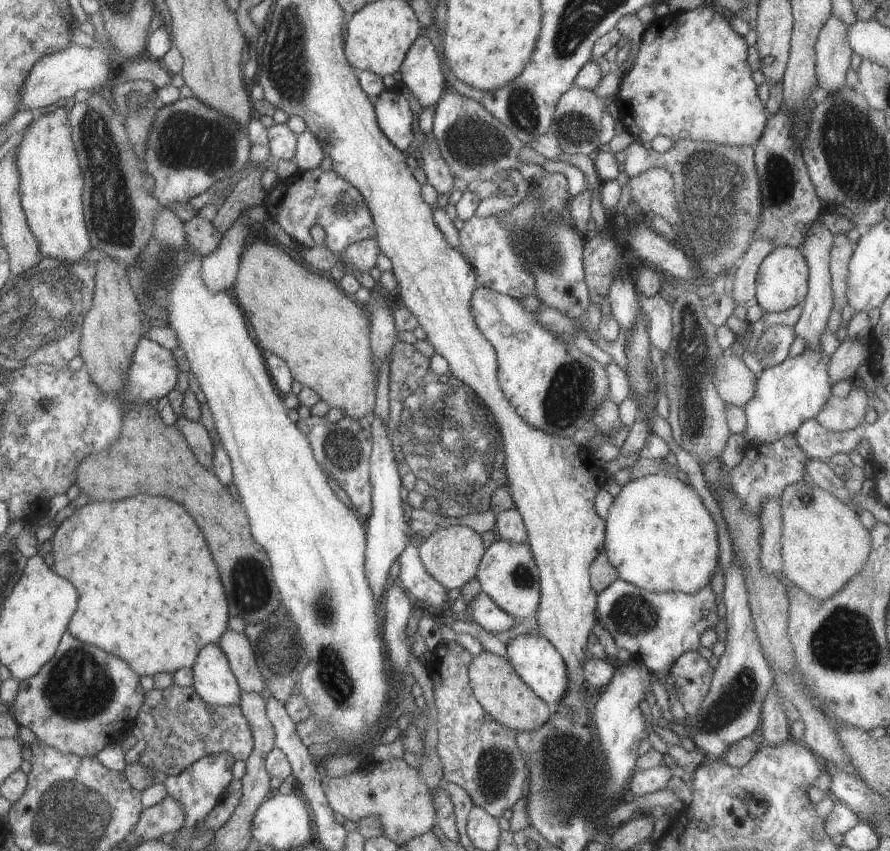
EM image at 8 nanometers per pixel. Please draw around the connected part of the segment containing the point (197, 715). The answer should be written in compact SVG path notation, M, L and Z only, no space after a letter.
M171 685L163 690L154 686L150 691L145 691L137 716L132 720L129 734L135 736L136 743L129 750L123 750L125 762L141 763L153 771L163 772L167 777L179 774L202 756L220 752L231 755L235 762L244 762L253 744L249 723L243 718L239 705L210 705L195 692L192 685L188 687Z

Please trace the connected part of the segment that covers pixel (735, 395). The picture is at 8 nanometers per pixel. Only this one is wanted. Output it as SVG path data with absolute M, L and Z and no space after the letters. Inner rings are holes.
M725 352L713 366L712 381L724 403L743 408L753 398L756 376L739 357Z

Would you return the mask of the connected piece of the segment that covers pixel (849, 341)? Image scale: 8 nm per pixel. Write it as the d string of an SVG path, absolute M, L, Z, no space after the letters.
M846 336L831 354L828 362L827 374L831 384L853 378L856 375L856 368L866 364L868 356L868 343Z

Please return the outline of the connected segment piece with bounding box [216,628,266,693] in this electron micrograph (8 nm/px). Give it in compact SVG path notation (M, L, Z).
M227 628L216 643L227 657L241 691L259 693L266 688L264 678L257 668L253 649L243 632Z

